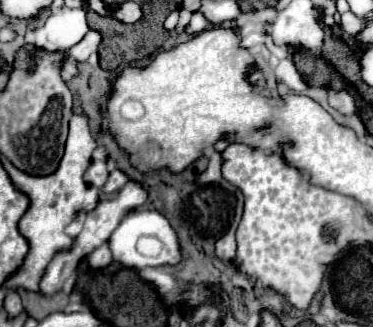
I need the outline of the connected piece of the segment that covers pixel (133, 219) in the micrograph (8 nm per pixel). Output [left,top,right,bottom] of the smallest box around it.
[108,210,182,270]

